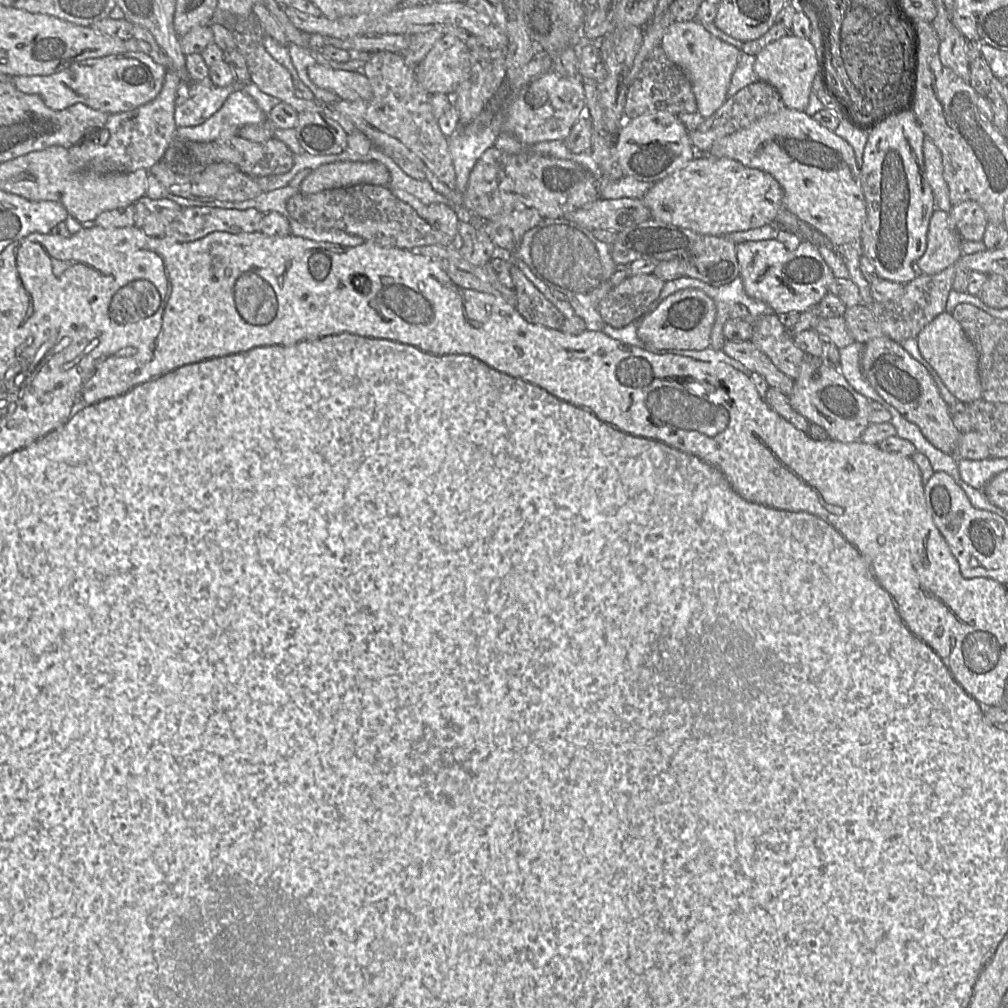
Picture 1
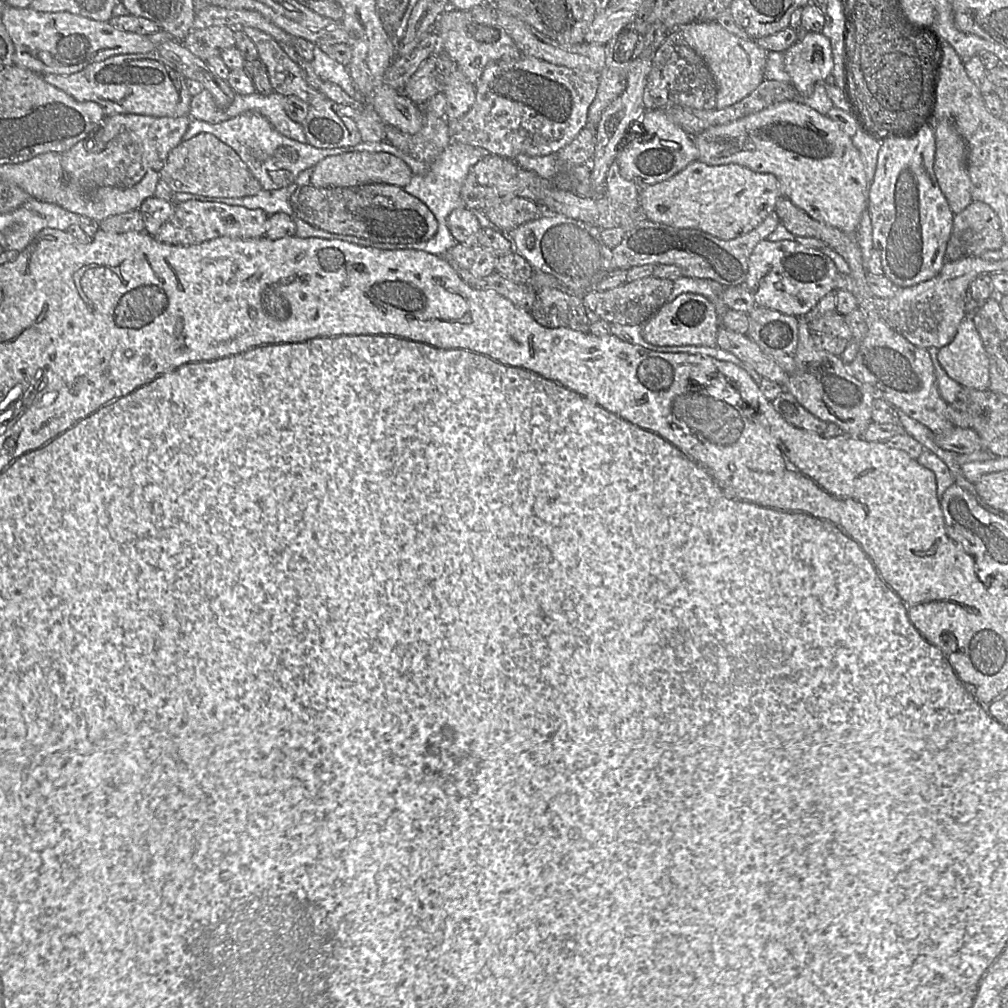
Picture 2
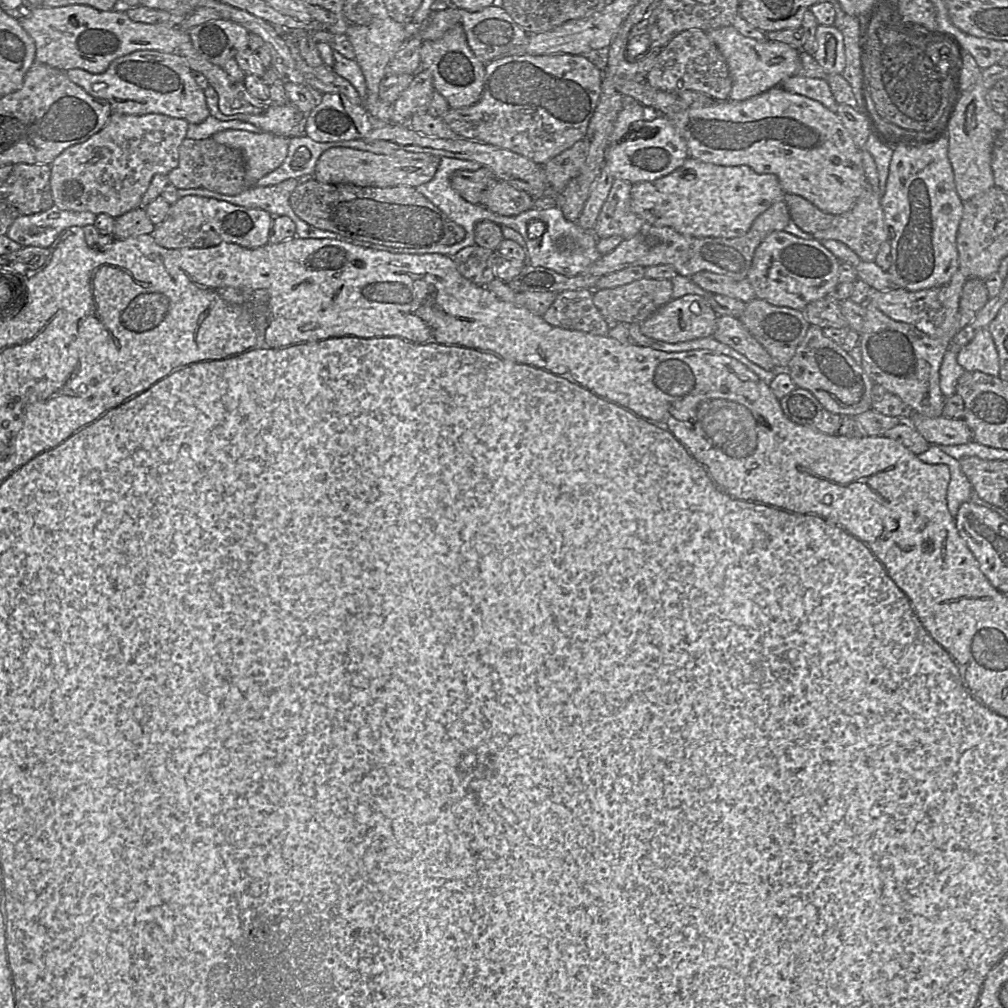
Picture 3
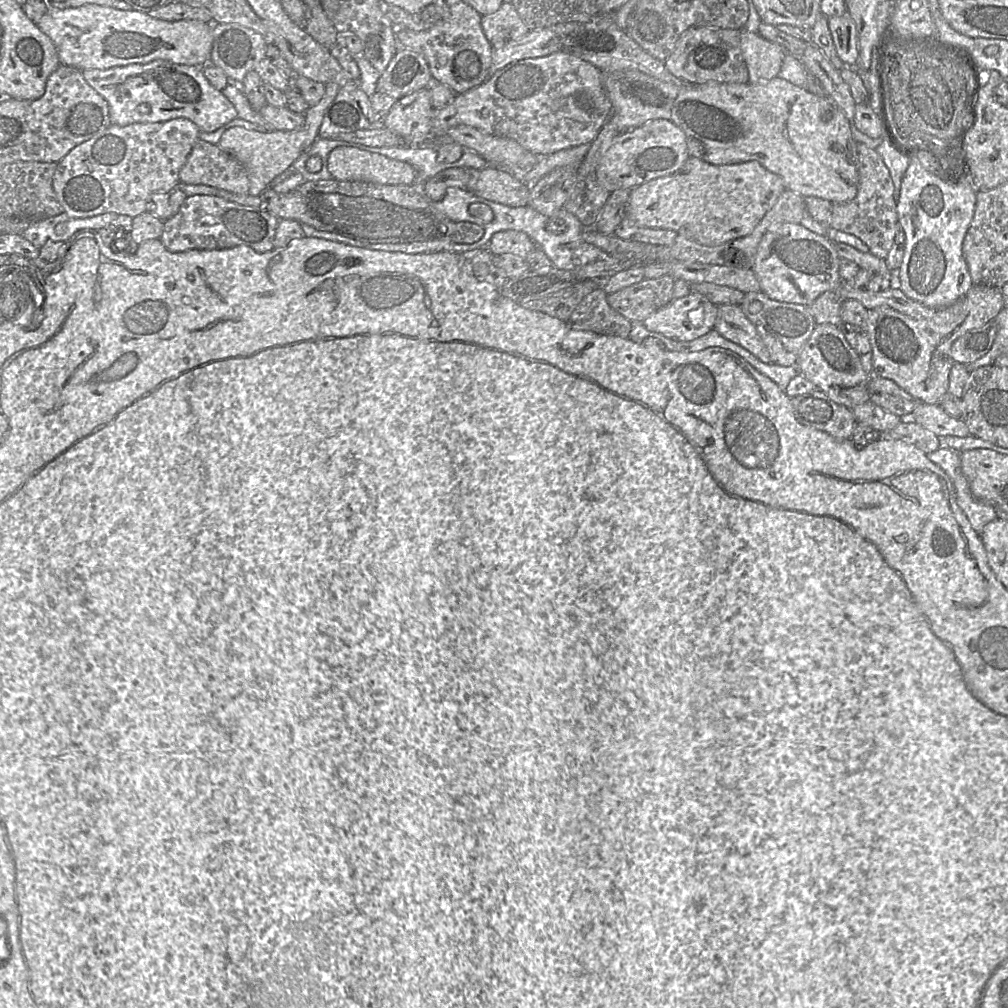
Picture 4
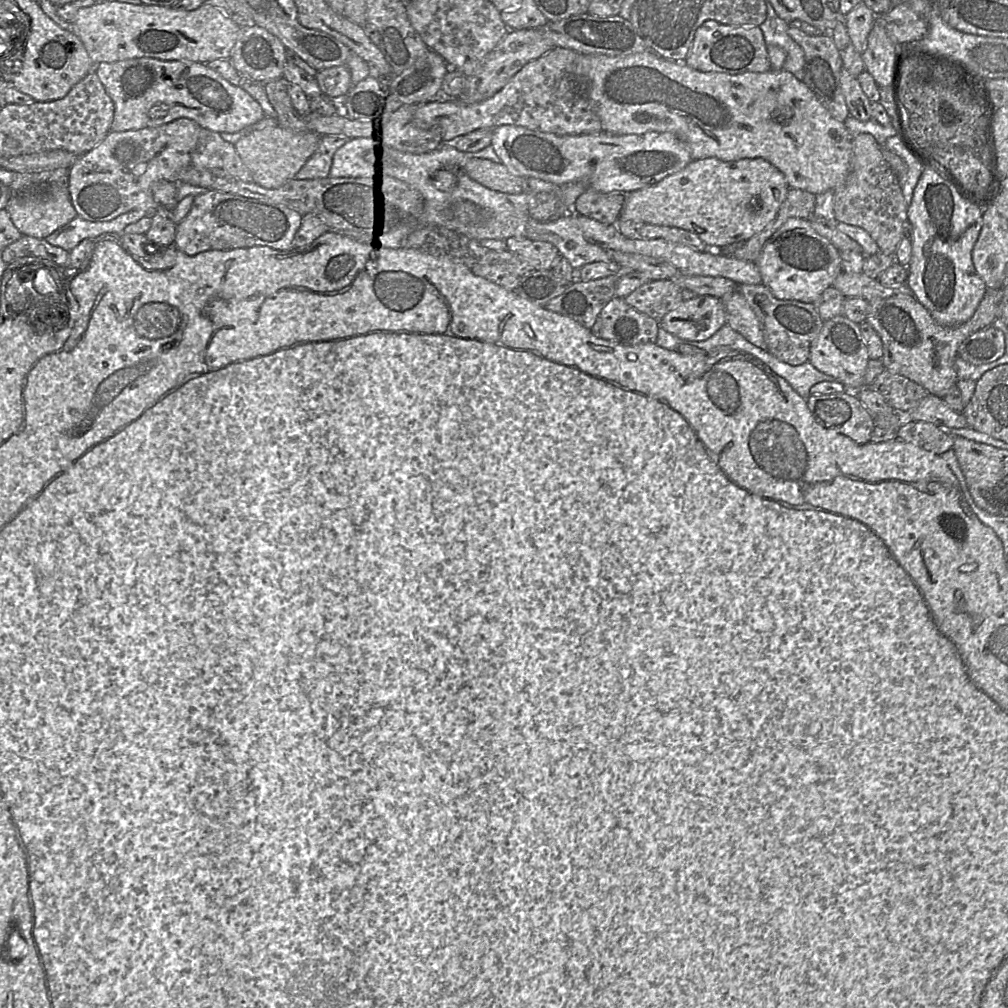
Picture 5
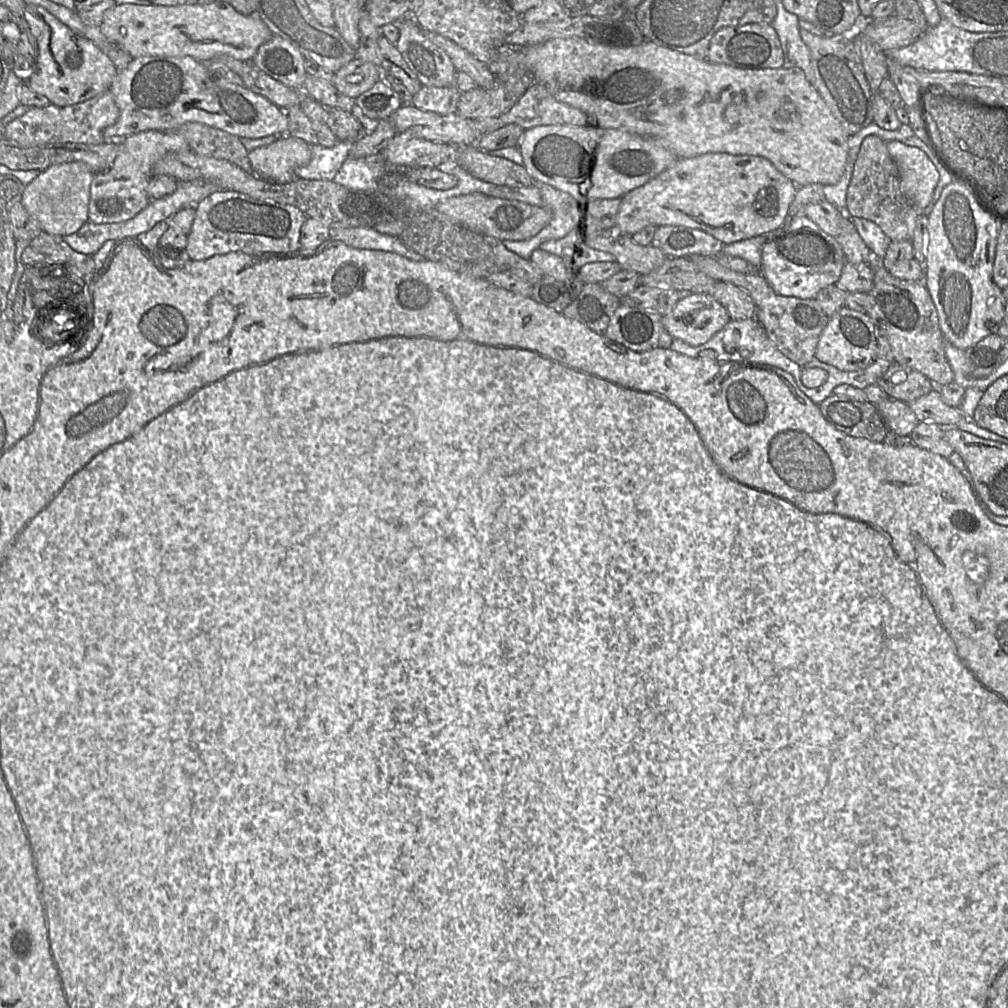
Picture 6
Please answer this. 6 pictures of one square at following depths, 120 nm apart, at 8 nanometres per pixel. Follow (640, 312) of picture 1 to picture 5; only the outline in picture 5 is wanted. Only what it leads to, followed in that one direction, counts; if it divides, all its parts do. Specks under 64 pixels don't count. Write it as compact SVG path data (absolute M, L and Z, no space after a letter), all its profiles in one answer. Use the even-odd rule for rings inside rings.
M671 279L650 280L623 300L637 311L660 321L667 312L683 301L681 290Z

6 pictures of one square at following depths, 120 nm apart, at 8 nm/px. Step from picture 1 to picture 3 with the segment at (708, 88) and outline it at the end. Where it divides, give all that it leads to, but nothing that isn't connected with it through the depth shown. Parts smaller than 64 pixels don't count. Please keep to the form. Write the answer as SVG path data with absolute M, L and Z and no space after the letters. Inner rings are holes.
M733 26L707 31L709 39L723 55L732 79L729 99L743 101L757 96L799 73L800 51L782 42L757 41L741 35Z

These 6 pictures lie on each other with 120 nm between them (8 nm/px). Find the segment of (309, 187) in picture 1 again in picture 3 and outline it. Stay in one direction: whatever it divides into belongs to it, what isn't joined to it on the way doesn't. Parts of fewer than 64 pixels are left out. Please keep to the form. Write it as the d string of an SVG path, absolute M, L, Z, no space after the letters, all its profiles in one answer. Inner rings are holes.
M336 147L325 151L319 158L313 179L325 184L352 184L368 187L417 187L434 176L442 157L429 155L420 159L376 154L348 147Z

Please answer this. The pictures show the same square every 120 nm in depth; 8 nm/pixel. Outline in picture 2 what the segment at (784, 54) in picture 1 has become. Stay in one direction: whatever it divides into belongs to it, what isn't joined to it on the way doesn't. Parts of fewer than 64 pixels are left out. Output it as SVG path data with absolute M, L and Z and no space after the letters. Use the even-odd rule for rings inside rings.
M802 31L799 39L783 55L790 83L801 96L810 96L817 84L831 78L834 69L832 46L822 32Z

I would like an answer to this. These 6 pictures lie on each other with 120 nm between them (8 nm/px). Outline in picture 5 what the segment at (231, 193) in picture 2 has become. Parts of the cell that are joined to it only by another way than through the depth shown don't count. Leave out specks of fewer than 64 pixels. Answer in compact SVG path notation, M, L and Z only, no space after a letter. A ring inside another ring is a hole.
M201 130L191 153L190 165L197 169L221 170L243 182L252 181L252 175L234 145L223 140L219 133L213 131Z

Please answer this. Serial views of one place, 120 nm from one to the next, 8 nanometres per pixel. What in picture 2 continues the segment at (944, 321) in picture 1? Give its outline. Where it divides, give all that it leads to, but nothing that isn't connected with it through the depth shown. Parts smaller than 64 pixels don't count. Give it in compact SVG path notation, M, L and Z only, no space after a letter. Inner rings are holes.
M963 319L953 340L941 347L937 360L947 375L962 387L986 390L989 359L971 319Z

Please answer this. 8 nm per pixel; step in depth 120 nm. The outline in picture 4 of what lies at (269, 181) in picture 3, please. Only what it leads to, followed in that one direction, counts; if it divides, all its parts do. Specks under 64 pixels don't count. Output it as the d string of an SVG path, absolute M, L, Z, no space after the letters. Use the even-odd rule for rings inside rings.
M318 137L306 151L283 173L278 175L272 182L271 187L282 183L294 173L302 173L309 181L332 179L328 171L328 157L332 150L339 146L349 146L364 149L369 146L351 143L333 138Z

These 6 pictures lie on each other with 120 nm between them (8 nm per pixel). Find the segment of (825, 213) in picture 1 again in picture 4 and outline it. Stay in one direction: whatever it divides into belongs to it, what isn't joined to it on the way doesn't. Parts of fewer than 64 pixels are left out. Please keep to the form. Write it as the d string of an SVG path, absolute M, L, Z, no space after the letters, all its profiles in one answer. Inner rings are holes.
M627 70L604 74L603 82L612 104L611 123L618 133L630 131L653 120L669 120L686 135L690 157L713 165L756 161L780 176L785 189L802 197L817 197L832 204L850 202L857 194L857 143L852 137L851 121L829 95L816 96L780 77L756 84L707 82L674 85L638 70Z

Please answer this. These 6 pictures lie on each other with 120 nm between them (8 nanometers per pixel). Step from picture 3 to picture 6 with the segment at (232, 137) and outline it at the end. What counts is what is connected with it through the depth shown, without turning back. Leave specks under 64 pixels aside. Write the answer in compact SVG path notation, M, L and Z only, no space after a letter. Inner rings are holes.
M286 134L278 137L273 143L269 145L257 147L249 151L248 157L251 162L252 168L258 177L269 182L286 184L287 182L291 182L294 179L299 179L294 177L294 170L309 163L312 156L311 147L312 145L305 142L304 140Z

